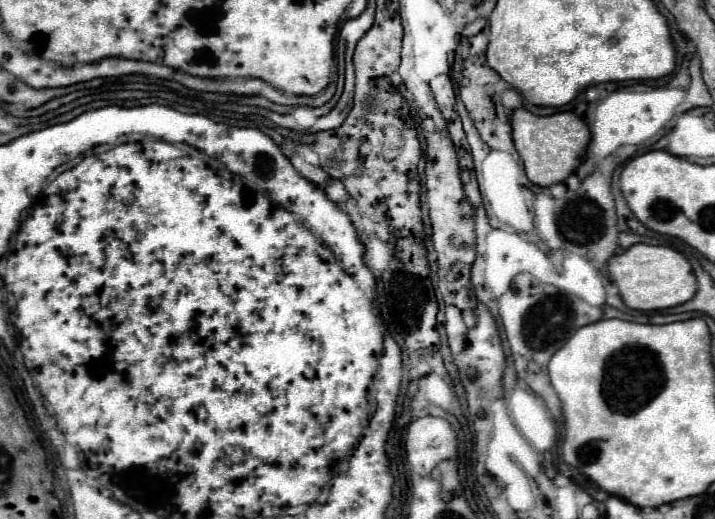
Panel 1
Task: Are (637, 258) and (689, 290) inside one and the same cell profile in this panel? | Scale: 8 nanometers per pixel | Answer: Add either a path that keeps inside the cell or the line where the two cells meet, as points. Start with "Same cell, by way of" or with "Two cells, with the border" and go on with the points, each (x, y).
Same cell, by way of (636, 261), (654, 277)

